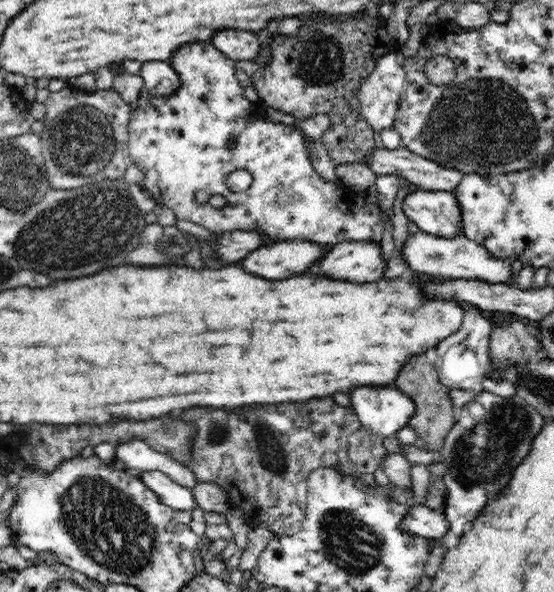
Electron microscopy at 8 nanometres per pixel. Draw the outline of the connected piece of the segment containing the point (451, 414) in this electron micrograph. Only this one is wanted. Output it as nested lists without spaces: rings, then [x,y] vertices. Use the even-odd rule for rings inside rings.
[[[421,355],[421,359],[413,359],[401,371],[395,387],[415,402],[415,415],[409,419],[408,427],[423,439],[426,449],[440,453],[445,446],[445,437],[457,421],[457,413],[455,404],[449,398],[448,388],[439,380],[436,362],[429,361],[425,355]]]

